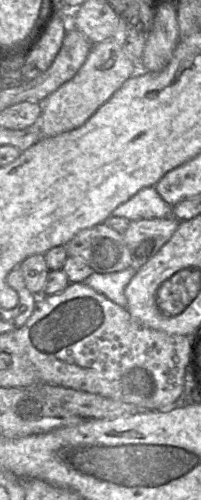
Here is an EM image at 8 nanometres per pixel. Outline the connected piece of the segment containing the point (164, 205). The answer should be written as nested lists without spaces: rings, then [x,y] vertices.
[[[146,187],[119,205],[111,215],[124,217],[130,221],[169,218],[173,216],[172,209],[173,207],[162,199],[155,187]]]

